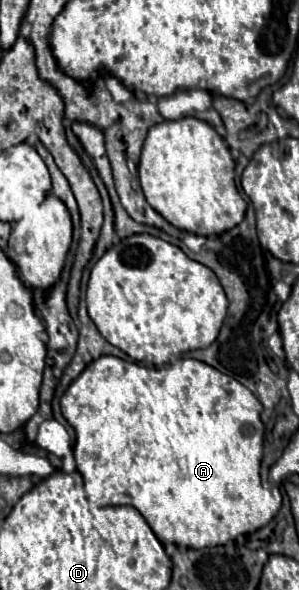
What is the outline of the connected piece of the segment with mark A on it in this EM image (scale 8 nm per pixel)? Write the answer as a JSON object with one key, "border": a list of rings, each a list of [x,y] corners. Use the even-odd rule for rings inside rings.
{"border":[[[103,355],[103,357],[95,359],[91,365],[87,365],[87,369],[69,385],[69,389],[61,397],[61,411],[63,411],[63,417],[67,419],[67,423],[75,429],[73,453],[75,453],[77,471],[81,473],[83,481],[85,481],[85,495],[87,495],[89,503],[99,505],[99,507],[109,507],[109,505],[135,507],[145,517],[145,521],[149,523],[149,527],[153,529],[153,533],[157,535],[157,539],[161,543],[173,543],[173,545],[191,547],[191,549],[225,545],[227,541],[233,541],[239,535],[253,533],[253,531],[265,527],[281,507],[281,494],[279,497],[279,492],[276,491],[278,495],[274,497],[271,491],[265,491],[261,485],[260,466],[261,457],[263,457],[263,431],[265,431],[263,423],[261,423],[263,405],[245,385],[241,385],[233,377],[213,369],[211,365],[207,365],[203,361],[177,359],[173,365],[167,365],[163,369],[147,369],[147,367],[133,363],[133,361],[123,361],[113,355]]]}

